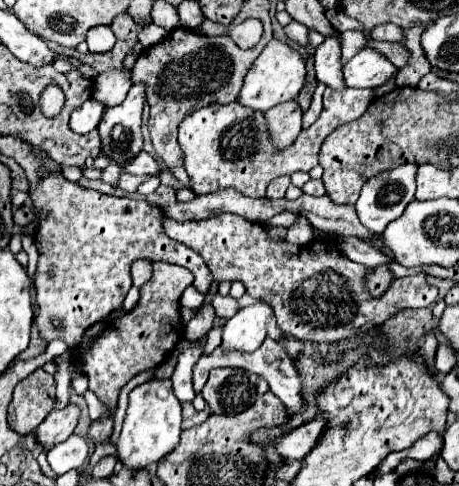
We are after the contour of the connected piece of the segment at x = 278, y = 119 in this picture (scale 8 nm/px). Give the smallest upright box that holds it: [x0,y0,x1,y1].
[265,100,301,146]

